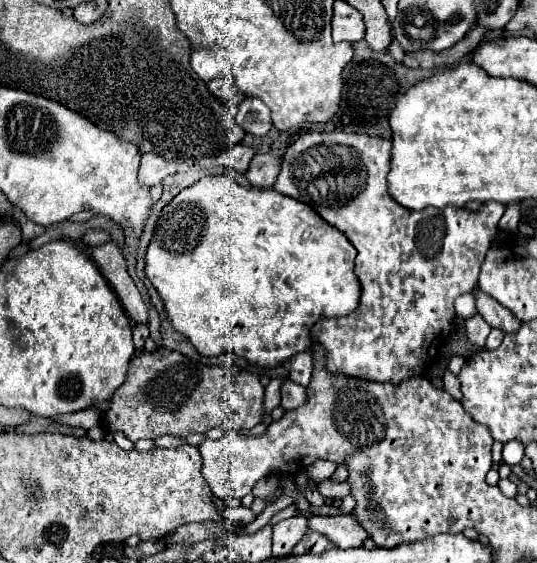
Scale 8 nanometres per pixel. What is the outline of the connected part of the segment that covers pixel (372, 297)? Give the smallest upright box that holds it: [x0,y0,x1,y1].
[273,131,507,387]

